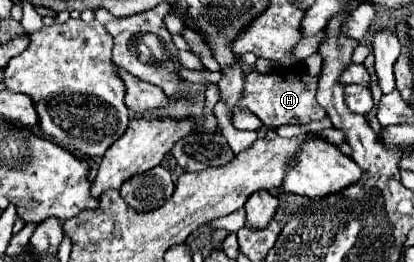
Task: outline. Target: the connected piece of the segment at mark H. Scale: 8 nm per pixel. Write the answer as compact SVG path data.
M301 68L299 74L295 74L293 70L277 70L273 74L259 74L257 70L253 70L245 76L245 92L241 106L251 110L257 118L261 118L265 126L273 128L279 128L283 124L301 126L313 120L321 120L325 116L325 110L315 102L315 90L317 90L317 78L307 76L307 72Z

